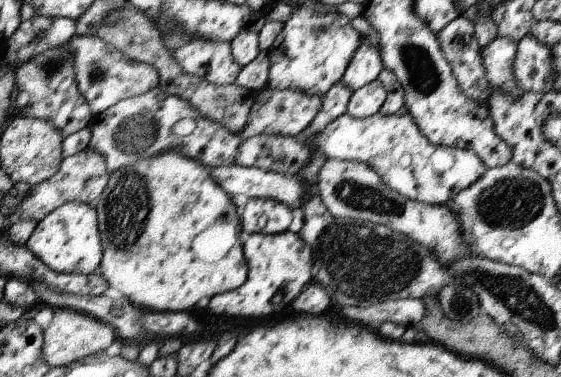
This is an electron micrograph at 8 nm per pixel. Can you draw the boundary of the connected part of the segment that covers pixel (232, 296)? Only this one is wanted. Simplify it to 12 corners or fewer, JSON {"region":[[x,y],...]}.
{"region":[[298,234],[244,236],[247,280],[217,316],[281,313],[313,281]]}

